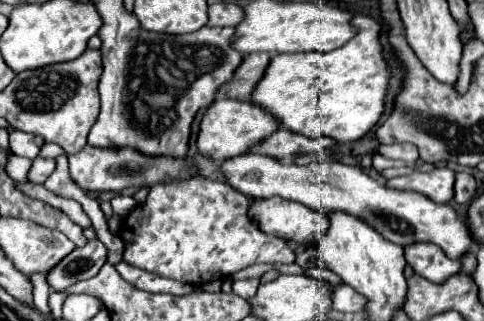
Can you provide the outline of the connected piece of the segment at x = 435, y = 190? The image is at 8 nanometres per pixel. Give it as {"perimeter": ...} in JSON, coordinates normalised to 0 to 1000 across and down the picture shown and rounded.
{"perimeter":[[[899,523],[890,536],[845,536],[800,561],[800,579],[824,592],[857,592],[890,617],[895,629],[924,636],[936,617],[940,542],[928,523]]]}

